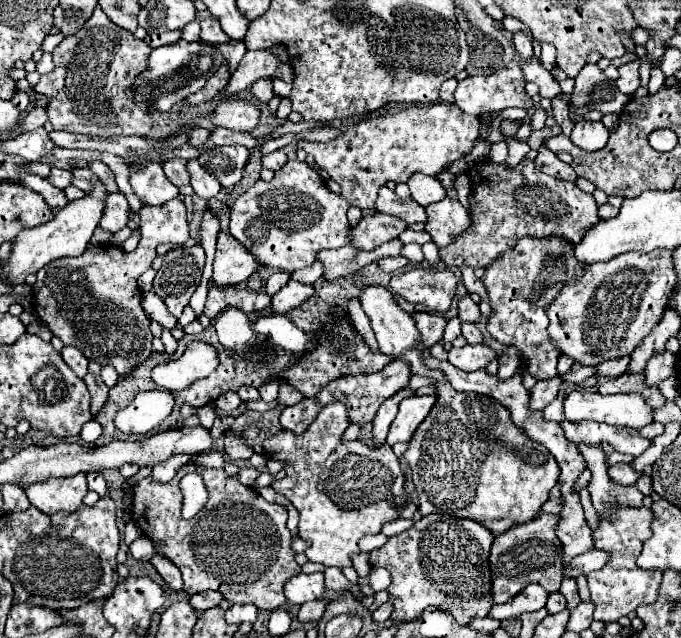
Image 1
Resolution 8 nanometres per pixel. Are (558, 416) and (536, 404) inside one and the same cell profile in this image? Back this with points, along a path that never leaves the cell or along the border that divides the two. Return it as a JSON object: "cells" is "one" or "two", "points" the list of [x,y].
{"cells":"two","points":[[543,411],[551,402],[554,401],[554,399],[557,398],[557,395],[559,394],[559,390],[563,383]]}

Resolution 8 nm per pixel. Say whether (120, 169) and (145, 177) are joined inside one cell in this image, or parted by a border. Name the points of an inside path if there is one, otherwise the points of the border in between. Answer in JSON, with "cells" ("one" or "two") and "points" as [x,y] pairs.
{"cells":"two","points":[[132,168],[130,179],[131,186],[133,187],[133,192],[137,194],[137,196],[142,200],[142,203],[144,205]]}

